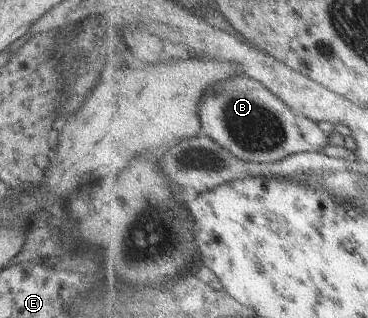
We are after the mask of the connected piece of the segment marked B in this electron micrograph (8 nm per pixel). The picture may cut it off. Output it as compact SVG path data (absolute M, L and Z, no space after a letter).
M238 77L224 81L220 87L218 95L206 97L202 105L202 123L206 133L238 159L271 164L291 154L318 151L325 141L330 144L316 122L298 115L258 80Z

